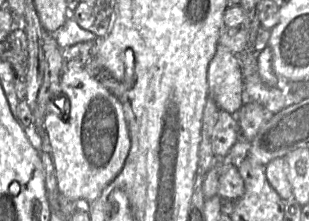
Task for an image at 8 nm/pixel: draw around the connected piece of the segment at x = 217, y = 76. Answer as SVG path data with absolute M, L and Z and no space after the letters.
M218 43L208 66L209 96L218 107L236 115L246 103L239 57Z

